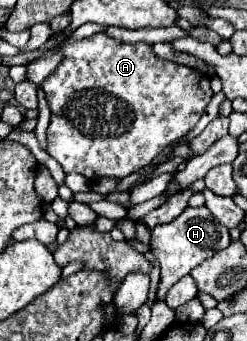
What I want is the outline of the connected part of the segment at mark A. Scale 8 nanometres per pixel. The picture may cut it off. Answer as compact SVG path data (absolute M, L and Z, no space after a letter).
M99 32L99 34L93 34L89 38L83 38L83 40L75 40L75 42L67 42L61 46L61 54L63 54L63 60L61 64L49 74L49 78L41 84L45 96L47 96L47 102L49 102L49 108L51 108L51 122L49 122L49 128L47 128L47 154L53 156L65 174L71 174L71 172L77 172L85 178L115 178L115 180L121 180L133 172L139 172L143 166L147 166L165 146L169 146L171 142L183 138L201 118L201 114L205 112L213 92L209 88L209 76L201 74L199 70L193 70L193 68L187 68L187 66L181 66L181 64L175 64L175 62L167 62L159 56L155 56L151 44L145 44L145 42L135 42L135 44L127 44L127 42L117 42L115 38Z

